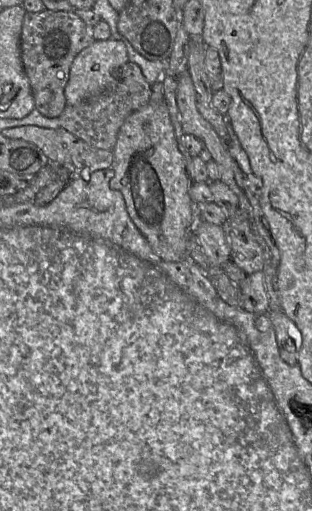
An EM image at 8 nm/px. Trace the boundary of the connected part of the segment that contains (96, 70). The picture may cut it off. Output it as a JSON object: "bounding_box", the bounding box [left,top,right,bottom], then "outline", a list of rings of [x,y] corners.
{"bounding_box":[64,39,129,105],"outline":[[[107,39],[94,41],[83,49],[74,59],[69,79],[64,89],[67,105],[78,105],[81,102],[98,96],[116,80],[116,71],[129,62],[126,45],[122,41]]]}

